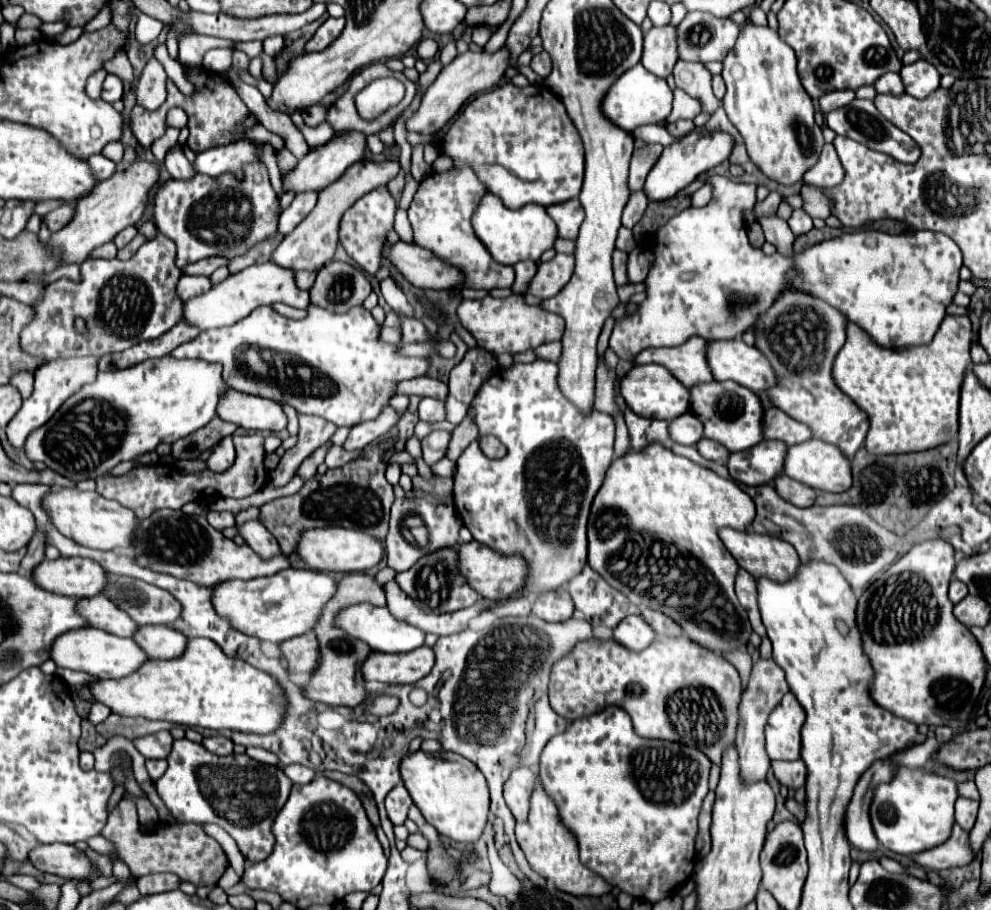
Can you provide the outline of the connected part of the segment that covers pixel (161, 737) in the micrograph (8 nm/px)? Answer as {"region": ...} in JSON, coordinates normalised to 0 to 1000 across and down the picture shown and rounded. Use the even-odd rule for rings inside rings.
{"region":[[[160,803],[160,805],[154,805],[154,808],[140,810],[134,816],[146,834],[166,834],[173,827],[175,810],[173,810],[171,803]]]}

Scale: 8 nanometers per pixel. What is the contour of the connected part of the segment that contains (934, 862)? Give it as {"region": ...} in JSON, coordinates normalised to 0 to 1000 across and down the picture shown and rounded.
{"region":[[[964,907],[960,920],[952,929],[931,935],[931,937],[923,940],[921,944],[929,953],[937,953],[941,957],[952,957],[958,953],[978,951],[984,944],[984,935],[980,933],[978,915],[972,913],[968,907]]]}

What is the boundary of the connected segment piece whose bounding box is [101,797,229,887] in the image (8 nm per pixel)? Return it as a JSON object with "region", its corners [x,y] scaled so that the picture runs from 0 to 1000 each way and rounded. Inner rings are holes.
{"region":[[[124,876],[120,885],[110,893],[108,907],[102,915],[108,924],[116,929],[116,942],[130,953],[134,964],[144,964],[152,959],[177,959],[183,968],[191,968],[203,975],[219,973],[219,968],[231,953],[229,937],[217,922],[207,918],[203,907],[156,904],[150,913],[144,911],[134,878]]]}

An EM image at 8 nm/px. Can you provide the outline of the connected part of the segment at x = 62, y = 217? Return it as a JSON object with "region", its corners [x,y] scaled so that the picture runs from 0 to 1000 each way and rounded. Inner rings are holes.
{"region":[[[64,225],[64,227],[47,234],[45,245],[51,254],[60,254],[60,252],[64,252],[64,247],[68,247],[68,243],[72,243],[74,236],[76,236],[76,227],[74,225]]]}

